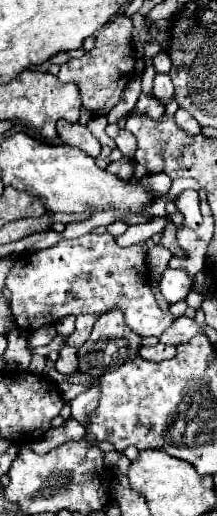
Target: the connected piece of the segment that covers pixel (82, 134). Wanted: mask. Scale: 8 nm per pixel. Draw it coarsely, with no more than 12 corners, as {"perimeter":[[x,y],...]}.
{"perimeter":[[59,121],[65,145],[99,155],[101,145],[85,125]]}

